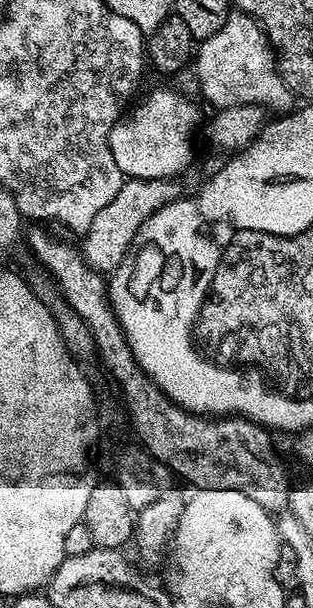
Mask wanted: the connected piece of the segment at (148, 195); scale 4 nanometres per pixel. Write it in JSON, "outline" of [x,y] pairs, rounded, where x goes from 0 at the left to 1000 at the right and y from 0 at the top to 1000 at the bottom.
{"outline":[[[419,293],[393,298],[383,316],[319,349],[307,349],[307,362],[268,382],[275,391],[256,398],[256,410],[275,433],[316,447],[361,447],[387,431],[406,429],[422,406],[438,400],[454,370],[511,342],[572,324],[565,298],[540,293]]]}

